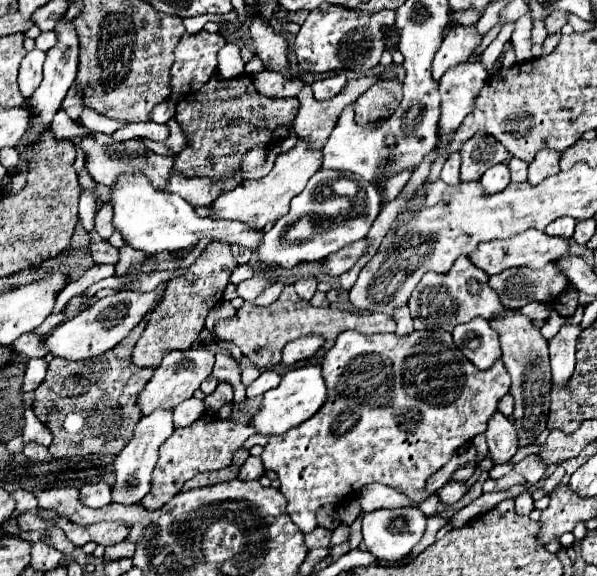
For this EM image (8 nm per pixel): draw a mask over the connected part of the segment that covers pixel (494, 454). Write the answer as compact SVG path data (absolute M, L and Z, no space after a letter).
M495 412L495 416L489 420L485 436L493 464L505 464L515 456L519 448L519 438L515 426L501 412Z

